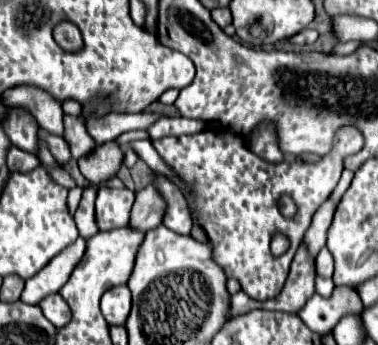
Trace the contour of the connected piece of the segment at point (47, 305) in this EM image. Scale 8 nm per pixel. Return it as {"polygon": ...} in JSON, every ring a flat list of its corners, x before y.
{"polygon":[[58,293,56,295,48,295,48,299,40,301,40,307,42,307,46,319,50,323,54,323,58,329,64,327,64,323,68,323,70,317,72,317,72,311,70,311,68,303]]}

